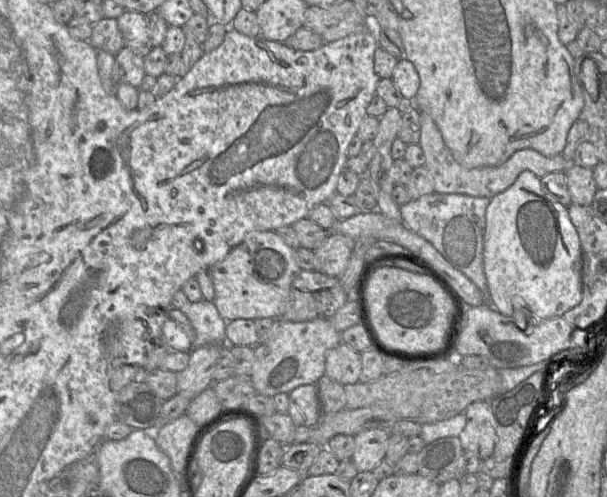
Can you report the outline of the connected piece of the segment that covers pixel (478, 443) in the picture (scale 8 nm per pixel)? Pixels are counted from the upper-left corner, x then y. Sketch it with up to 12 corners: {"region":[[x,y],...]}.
{"region":[[490,401],[465,409],[465,451],[485,460],[497,435]]}

